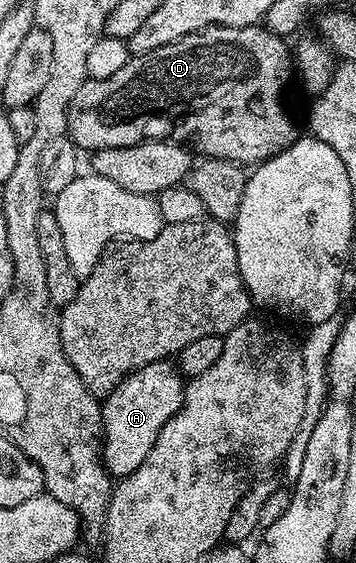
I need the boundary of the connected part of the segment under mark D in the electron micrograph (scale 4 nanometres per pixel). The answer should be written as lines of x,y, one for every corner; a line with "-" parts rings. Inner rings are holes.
250,24
240,28
202,28
200,32
189,34
172,44
161,46
152,52
132,55
131,59
117,70
117,74
111,75
104,80
87,79
77,90
73,97
73,102
69,106
67,115
67,135
75,143
76,148
86,150
91,148
92,153
99,152
102,148
116,148
117,146
133,146
140,144
142,140
169,140
172,142
188,142
192,140
197,147
203,151
204,157
212,160
231,160
235,164
244,166
255,166
260,162
276,156
281,150
285,150
297,138
295,124
291,121
291,116
287,113
287,108
283,105
283,91
287,88
287,79
293,76
293,52
288,41
282,36
273,34
266,26

